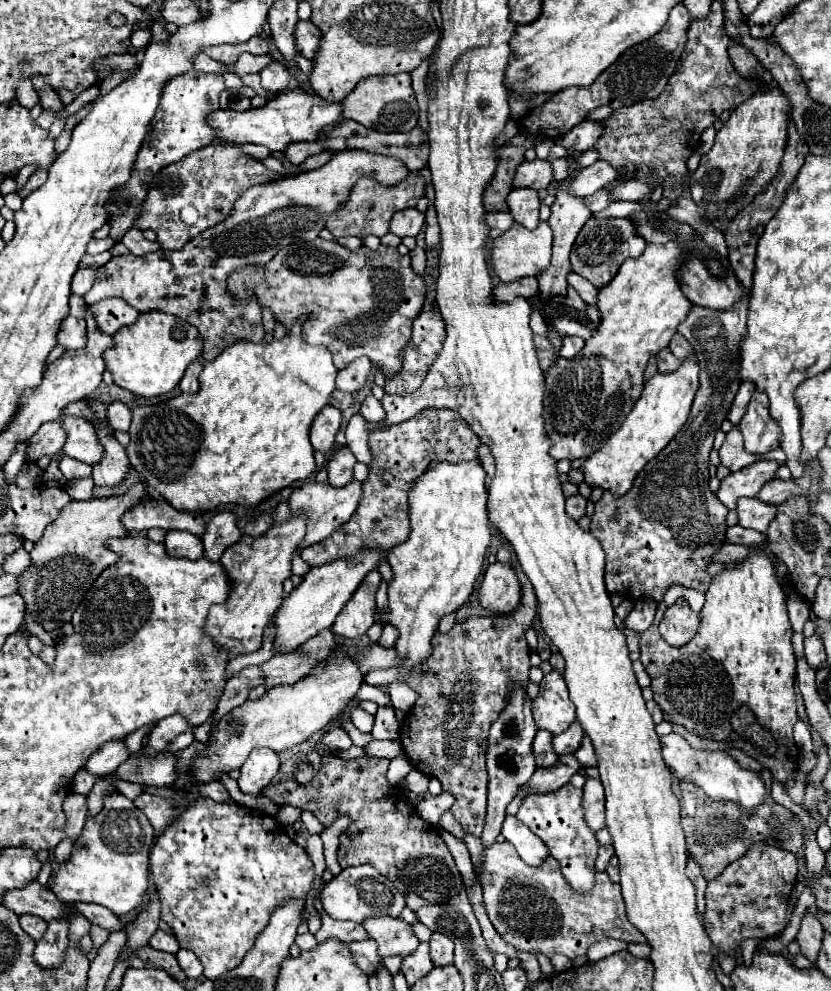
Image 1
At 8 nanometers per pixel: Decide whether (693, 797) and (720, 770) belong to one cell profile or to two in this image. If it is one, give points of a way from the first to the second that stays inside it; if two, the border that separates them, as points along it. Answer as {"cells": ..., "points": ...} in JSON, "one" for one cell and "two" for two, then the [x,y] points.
{"cells":"two","points":[[672,773],[675,773],[680,779],[694,782],[694,785],[702,788],[702,791],[710,799],[733,801],[740,805],[740,807]]}

